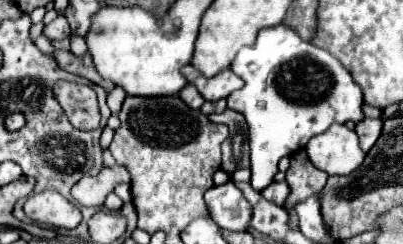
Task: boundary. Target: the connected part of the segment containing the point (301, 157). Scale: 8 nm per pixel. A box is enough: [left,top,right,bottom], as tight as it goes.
[285,151,323,227]

